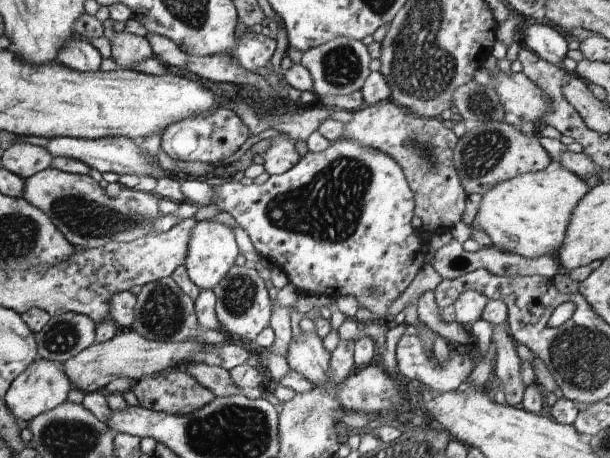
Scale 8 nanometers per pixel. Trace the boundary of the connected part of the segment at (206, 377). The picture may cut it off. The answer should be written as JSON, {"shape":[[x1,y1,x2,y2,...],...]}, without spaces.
{"shape":[[188,362,187,371,202,386,209,388,216,397,242,395,242,389,232,380,229,370,206,363]]}

